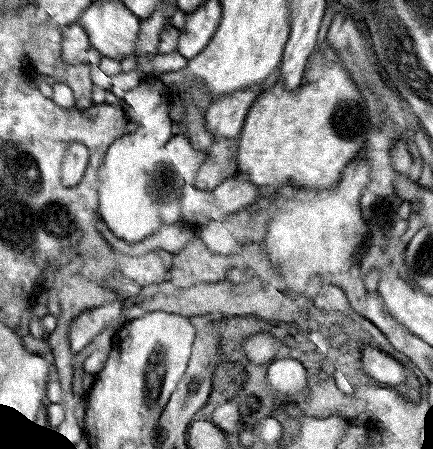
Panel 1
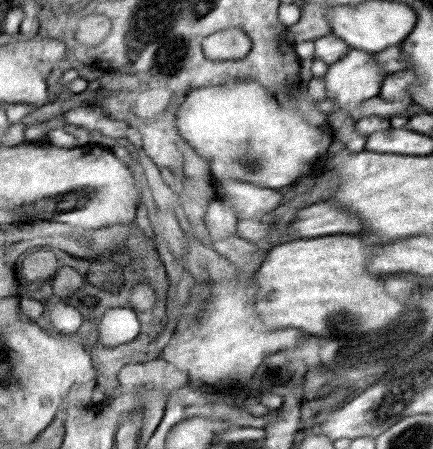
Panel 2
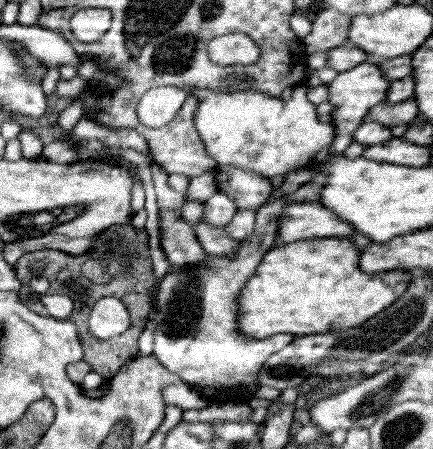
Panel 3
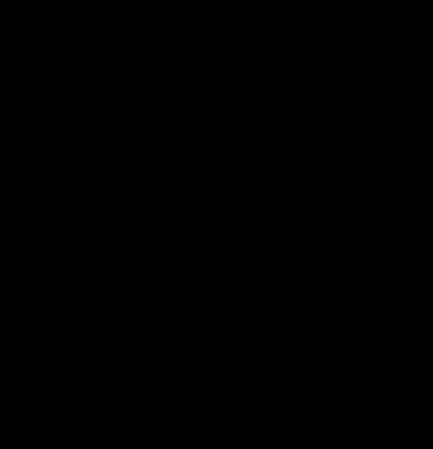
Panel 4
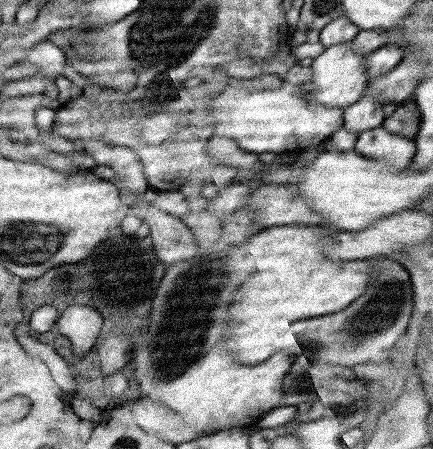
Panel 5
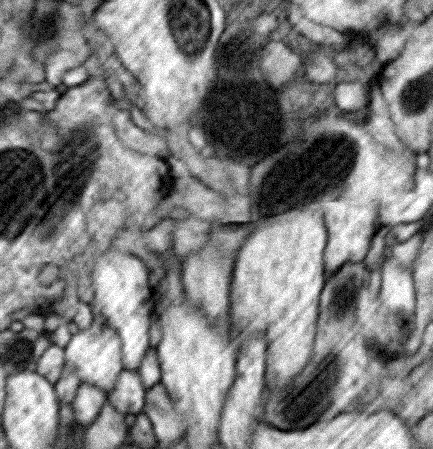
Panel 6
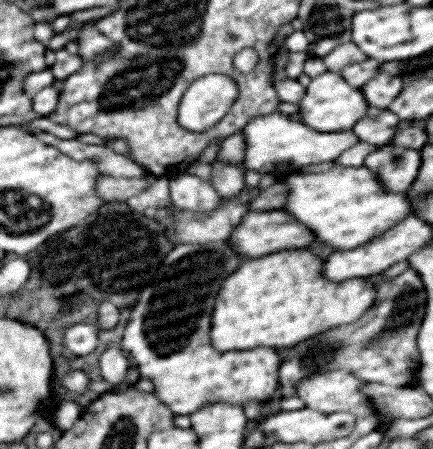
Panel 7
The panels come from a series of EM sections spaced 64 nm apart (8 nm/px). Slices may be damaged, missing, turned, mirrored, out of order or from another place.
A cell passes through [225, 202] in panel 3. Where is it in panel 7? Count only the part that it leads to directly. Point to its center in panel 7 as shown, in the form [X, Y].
[229, 181]

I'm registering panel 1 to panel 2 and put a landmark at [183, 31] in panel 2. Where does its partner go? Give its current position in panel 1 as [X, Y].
[44, 200]

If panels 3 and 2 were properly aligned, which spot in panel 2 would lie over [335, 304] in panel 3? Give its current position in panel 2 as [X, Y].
[339, 305]

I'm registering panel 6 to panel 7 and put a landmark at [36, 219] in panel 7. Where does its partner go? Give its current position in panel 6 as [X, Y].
[197, 35]

